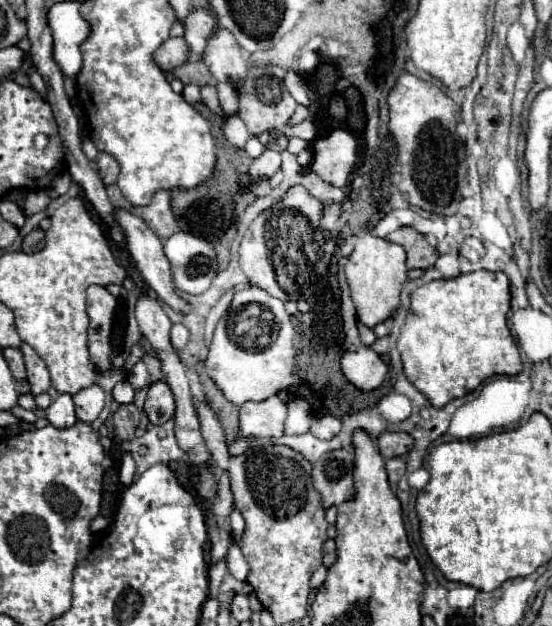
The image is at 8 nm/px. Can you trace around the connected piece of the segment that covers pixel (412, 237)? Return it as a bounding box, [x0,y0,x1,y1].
[386,228,438,268]

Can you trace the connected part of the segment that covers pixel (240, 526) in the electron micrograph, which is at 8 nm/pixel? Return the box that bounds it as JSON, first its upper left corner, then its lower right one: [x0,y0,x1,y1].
[230,510,244,544]

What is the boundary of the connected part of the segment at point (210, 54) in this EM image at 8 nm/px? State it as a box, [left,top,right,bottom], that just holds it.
[202,30,248,88]

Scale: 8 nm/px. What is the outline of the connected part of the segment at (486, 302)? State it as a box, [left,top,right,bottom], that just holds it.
[396,270,522,408]

